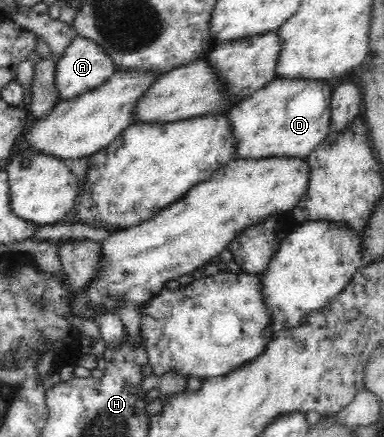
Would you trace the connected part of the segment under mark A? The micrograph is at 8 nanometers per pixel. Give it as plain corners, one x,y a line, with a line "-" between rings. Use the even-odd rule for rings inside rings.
77,37
55,66
55,88
62,101
102,86
114,74
115,64
99,44

